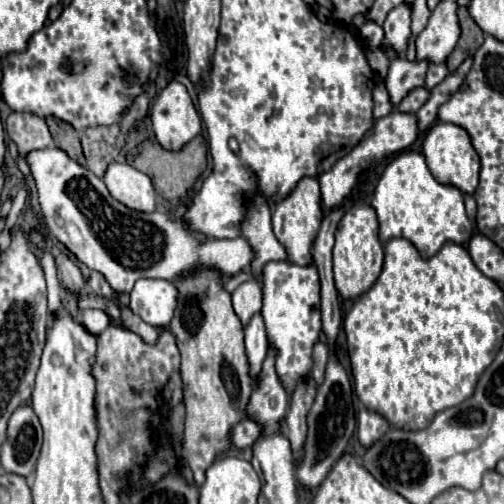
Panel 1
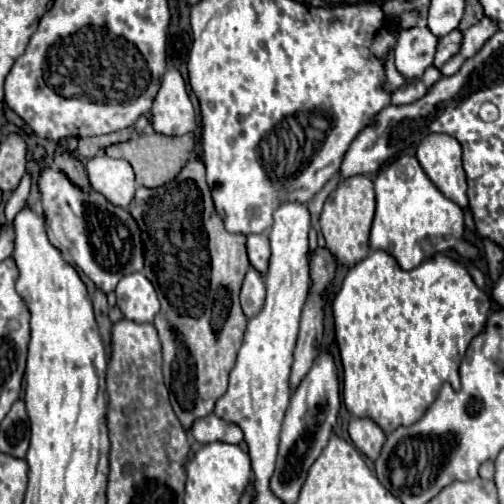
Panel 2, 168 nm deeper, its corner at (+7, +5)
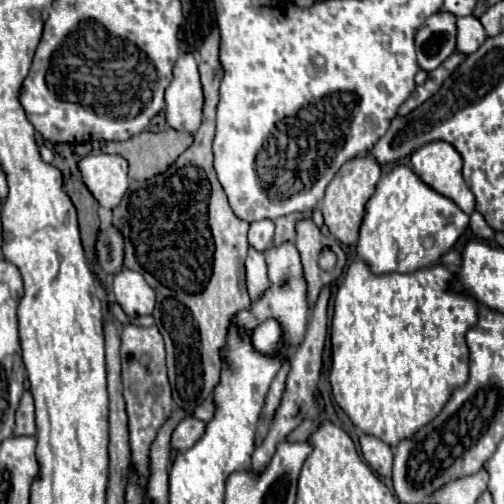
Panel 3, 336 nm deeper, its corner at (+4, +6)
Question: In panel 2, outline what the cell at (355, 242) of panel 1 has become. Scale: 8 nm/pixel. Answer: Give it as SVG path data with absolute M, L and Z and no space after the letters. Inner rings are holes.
M352 175L344 177L336 189L328 195L322 215L320 215L320 227L326 239L326 247L338 257L340 263L352 267L354 263L362 261L370 247L368 247L368 237L370 237L370 225L374 219L374 185L368 175Z

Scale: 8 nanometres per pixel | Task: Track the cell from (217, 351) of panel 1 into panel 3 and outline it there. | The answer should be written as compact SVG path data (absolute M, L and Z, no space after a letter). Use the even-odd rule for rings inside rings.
M213 26L213 32L205 40L201 48L201 84L203 84L203 122L195 132L195 142L177 158L177 162L165 170L163 174L145 180L131 182L123 202L113 210L113 222L119 226L127 238L127 258L125 268L135 270L145 276L151 288L157 292L157 308L153 312L155 326L163 334L165 350L167 350L167 374L173 388L175 406L193 414L197 402L207 400L219 380L223 370L223 350L227 346L227 332L241 310L251 308L251 300L245 290L245 258L247 258L247 230L249 224L235 218L233 210L227 204L227 196L219 186L219 180L213 170L213 152L211 142L215 134L215 106L219 102L219 82L221 82L221 66L219 66L219 34Z

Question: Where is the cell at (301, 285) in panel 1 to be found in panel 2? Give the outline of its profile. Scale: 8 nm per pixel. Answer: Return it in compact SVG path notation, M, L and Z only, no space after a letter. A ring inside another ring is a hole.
M260 233L260 235L248 235L246 249L248 249L248 259L250 259L252 267L256 267L262 275L266 275L268 259L270 259L268 237L264 233Z

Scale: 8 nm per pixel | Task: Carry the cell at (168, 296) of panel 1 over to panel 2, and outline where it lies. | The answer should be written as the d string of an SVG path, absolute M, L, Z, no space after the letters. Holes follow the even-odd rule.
M132 273L120 279L116 287L118 307L126 319L138 323L152 323L154 315L160 311L160 301L152 283L142 273Z

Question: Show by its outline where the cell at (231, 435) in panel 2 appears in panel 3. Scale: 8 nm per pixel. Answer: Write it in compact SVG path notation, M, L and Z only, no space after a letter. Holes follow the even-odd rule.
M185 416L171 434L171 446L181 452L189 450L205 434L205 428L207 426L203 420L197 420L193 416Z

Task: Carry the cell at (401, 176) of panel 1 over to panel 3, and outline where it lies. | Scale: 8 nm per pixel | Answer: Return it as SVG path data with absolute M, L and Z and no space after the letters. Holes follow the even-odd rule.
M399 164L387 172L367 204L359 230L357 254L375 274L415 272L439 262L465 232L469 216L449 198L427 186L411 166Z

